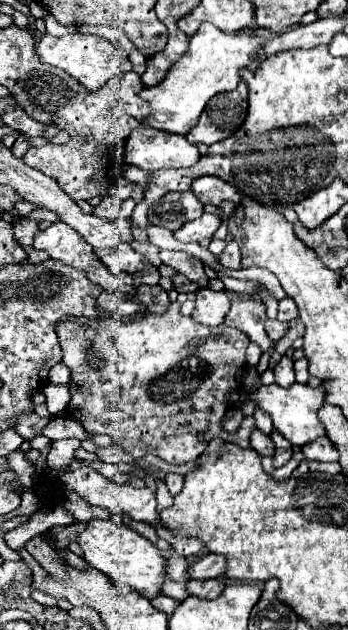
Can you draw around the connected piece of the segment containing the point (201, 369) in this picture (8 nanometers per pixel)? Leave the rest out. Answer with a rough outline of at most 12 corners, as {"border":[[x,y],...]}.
{"border":[[145,312],[73,318],[69,418],[133,460],[225,434],[249,336]]}

